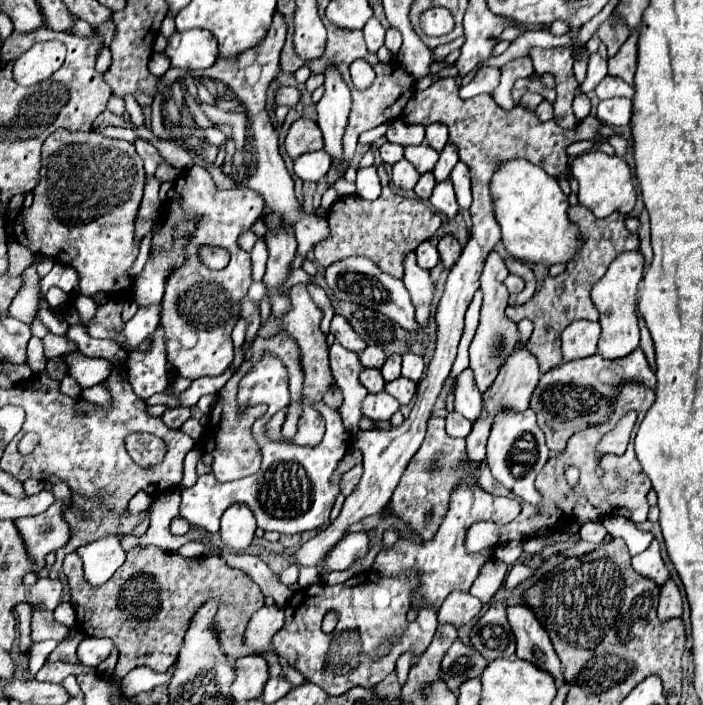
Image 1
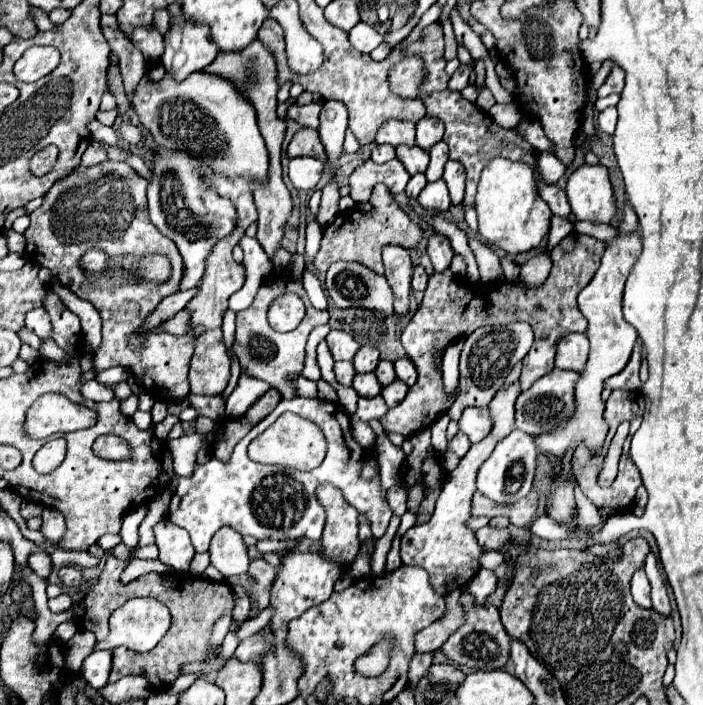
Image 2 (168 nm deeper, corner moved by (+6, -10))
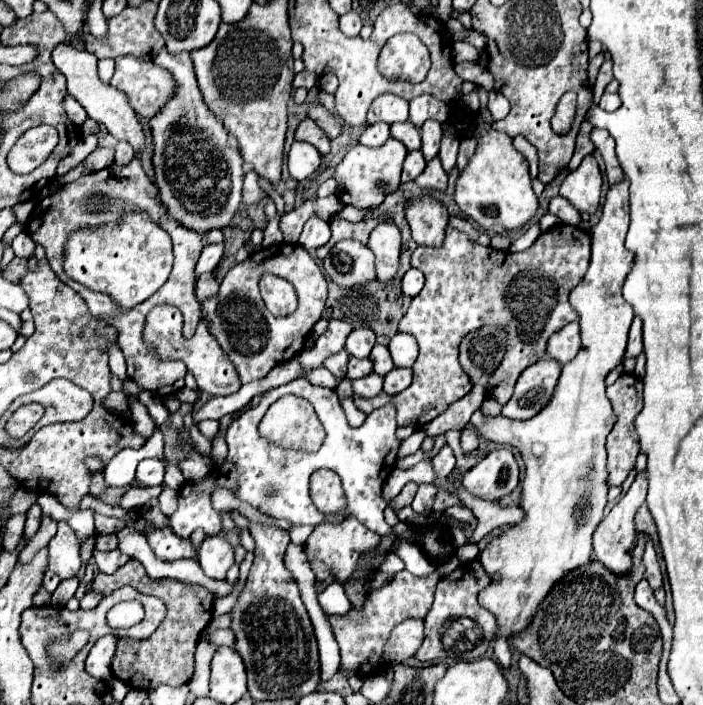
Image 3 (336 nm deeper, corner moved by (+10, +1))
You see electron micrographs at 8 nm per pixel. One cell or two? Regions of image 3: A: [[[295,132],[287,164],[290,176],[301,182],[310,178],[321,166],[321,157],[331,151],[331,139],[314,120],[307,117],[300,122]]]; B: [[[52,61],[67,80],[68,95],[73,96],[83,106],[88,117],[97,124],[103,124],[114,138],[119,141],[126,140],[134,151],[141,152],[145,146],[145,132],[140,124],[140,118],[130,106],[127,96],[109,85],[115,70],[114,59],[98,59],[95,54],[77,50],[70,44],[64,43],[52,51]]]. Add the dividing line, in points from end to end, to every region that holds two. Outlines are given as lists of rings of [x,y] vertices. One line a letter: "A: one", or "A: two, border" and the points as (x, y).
A: two, border (295, 141), (309, 143), (321, 156)
B: two, border (99, 59), (96, 63), (97, 76), (104, 83), (108, 84)

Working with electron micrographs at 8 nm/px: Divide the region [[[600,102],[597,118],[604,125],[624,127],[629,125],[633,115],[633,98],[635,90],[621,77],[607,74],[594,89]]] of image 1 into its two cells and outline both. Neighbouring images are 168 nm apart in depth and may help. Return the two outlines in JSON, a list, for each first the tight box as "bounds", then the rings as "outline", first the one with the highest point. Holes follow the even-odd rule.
[{"bounds":[594,74,635,100],"outline":[[[607,74],[594,89],[598,99],[605,100],[608,98],[624,97],[633,100],[635,90],[633,86],[628,85],[621,77]]]},{"bounds":[597,97,633,127],"outline":[[[624,97],[608,98],[600,100],[597,108],[597,118],[604,125],[624,127],[629,125],[633,115],[633,100]]]}]

